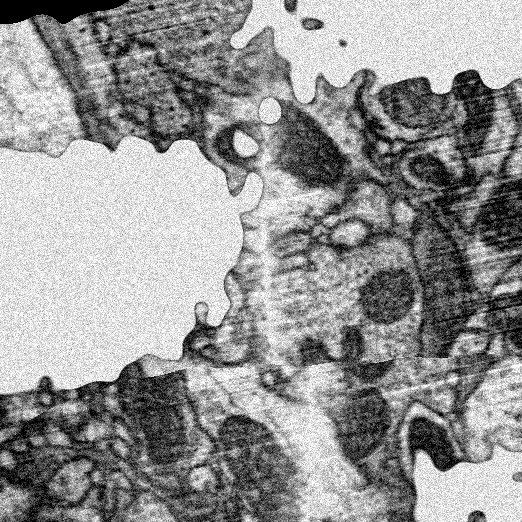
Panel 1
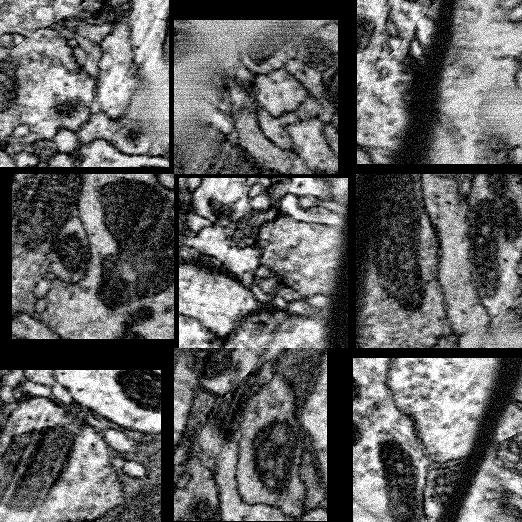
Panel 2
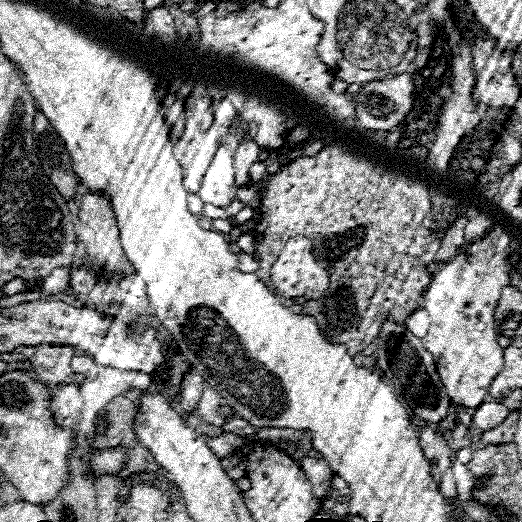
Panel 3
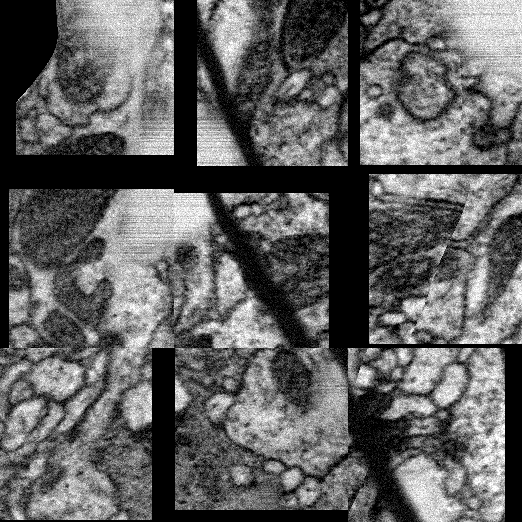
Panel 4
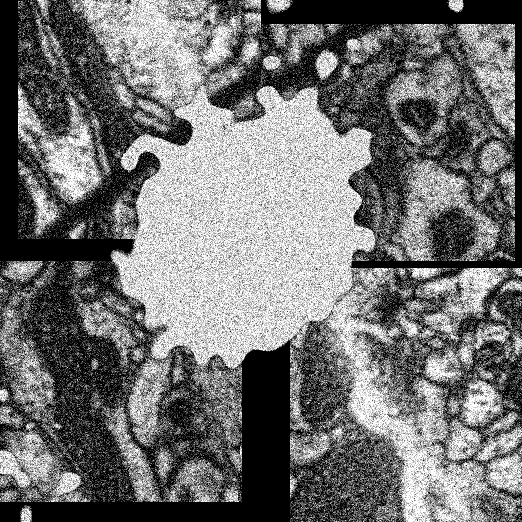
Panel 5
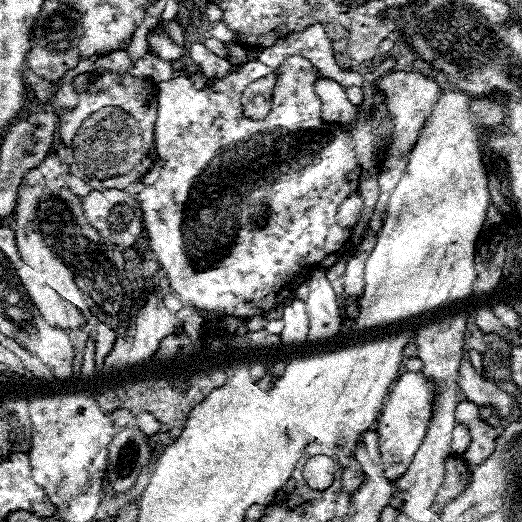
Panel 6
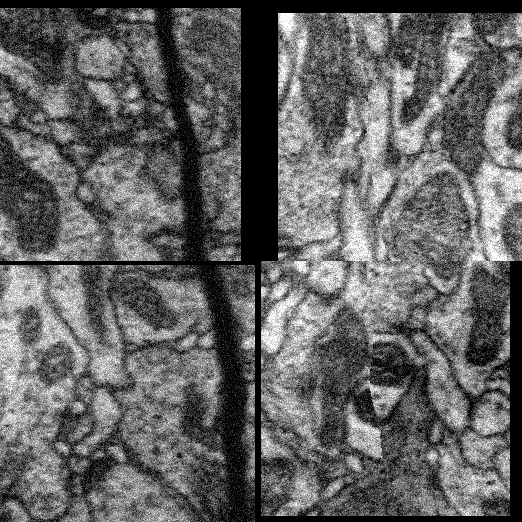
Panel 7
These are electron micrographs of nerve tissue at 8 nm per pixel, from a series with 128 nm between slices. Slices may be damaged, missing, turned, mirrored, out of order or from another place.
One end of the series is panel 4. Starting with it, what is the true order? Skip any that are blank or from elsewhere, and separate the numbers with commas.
4, 2, 7, 5, 1, 3, 6

